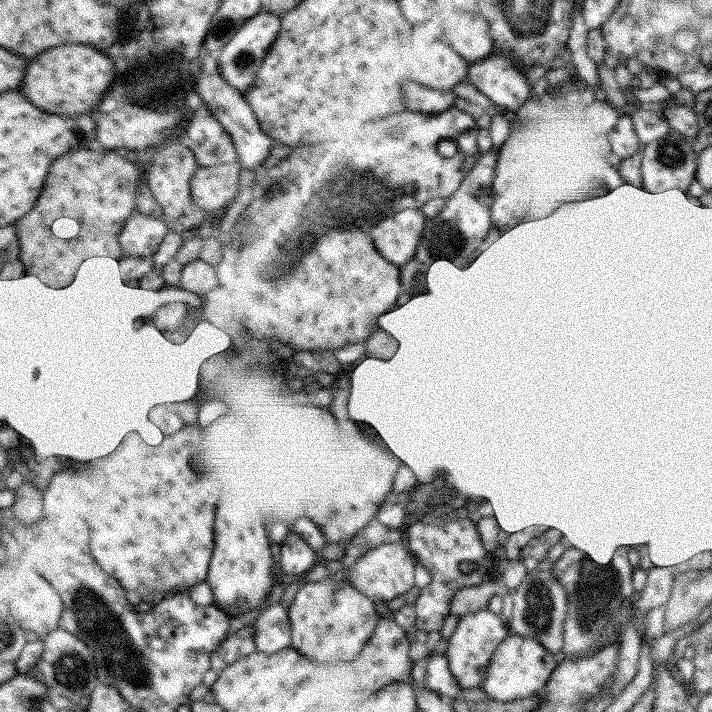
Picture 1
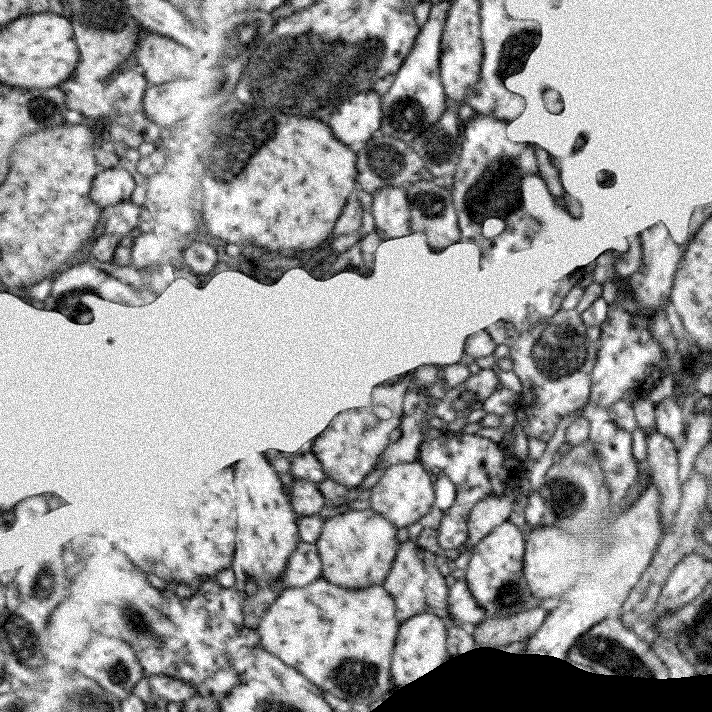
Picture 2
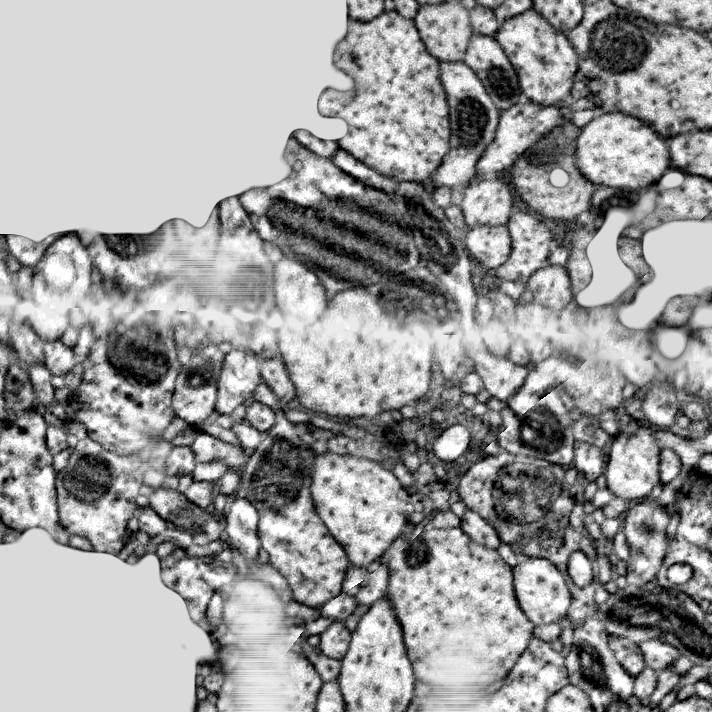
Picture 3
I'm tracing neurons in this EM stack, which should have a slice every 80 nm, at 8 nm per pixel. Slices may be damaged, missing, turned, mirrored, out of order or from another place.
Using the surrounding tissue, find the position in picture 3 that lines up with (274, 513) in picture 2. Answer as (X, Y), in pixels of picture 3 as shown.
(365, 653)

